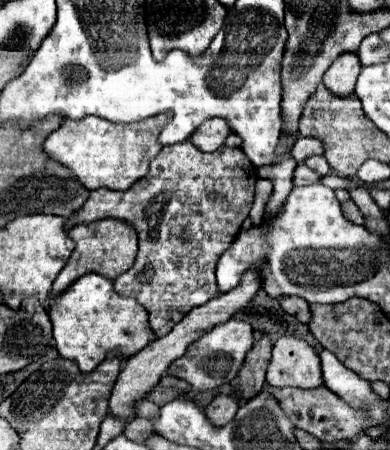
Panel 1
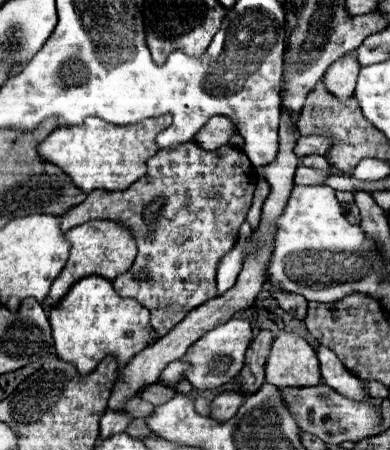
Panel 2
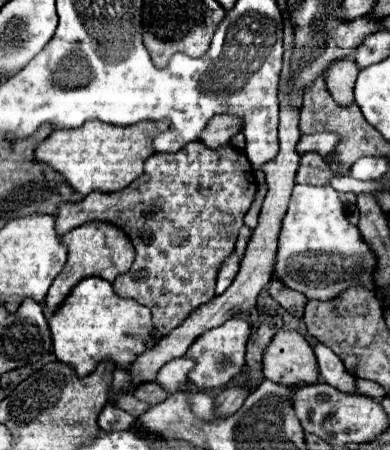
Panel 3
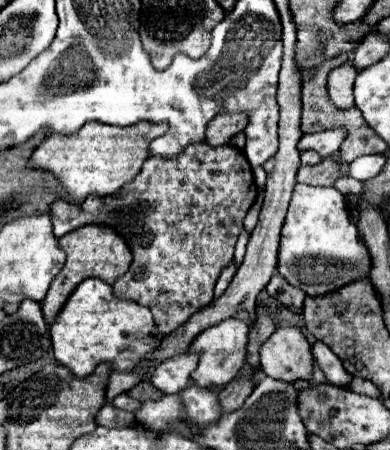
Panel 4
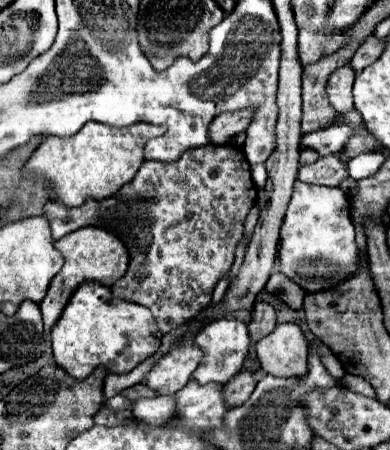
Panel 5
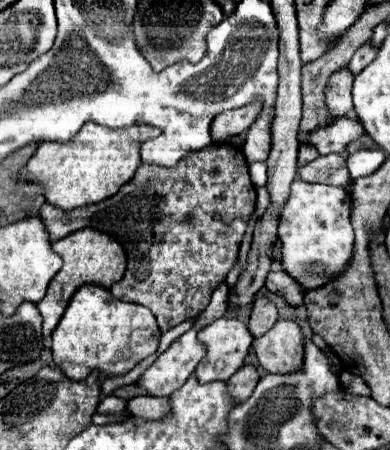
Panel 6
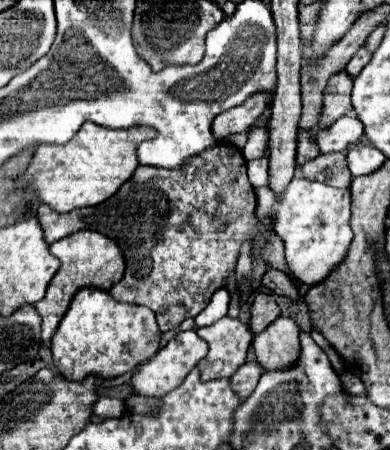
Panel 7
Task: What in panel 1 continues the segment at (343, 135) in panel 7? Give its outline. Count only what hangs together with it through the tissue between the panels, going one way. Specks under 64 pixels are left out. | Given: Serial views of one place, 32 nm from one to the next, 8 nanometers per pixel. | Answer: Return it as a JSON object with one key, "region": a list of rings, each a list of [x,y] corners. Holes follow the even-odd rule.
{"region":[[[298,137],[291,149],[291,155],[298,162],[302,164],[306,158],[310,156],[316,156],[316,154],[322,154],[322,142],[312,137]]]}

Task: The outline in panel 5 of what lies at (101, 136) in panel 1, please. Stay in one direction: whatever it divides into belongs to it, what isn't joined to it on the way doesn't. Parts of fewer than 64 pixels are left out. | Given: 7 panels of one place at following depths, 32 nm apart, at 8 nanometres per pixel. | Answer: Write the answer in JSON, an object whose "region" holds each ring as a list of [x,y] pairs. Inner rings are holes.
{"region":[[[86,122],[82,130],[70,138],[58,138],[58,136],[44,138],[44,142],[36,148],[36,152],[26,162],[26,170],[32,174],[40,174],[52,182],[54,186],[52,200],[62,202],[64,206],[80,206],[86,198],[108,198],[116,194],[124,184],[128,184],[136,176],[140,164],[144,162],[146,142],[154,136],[162,136],[164,132],[166,132],[166,126],[154,126],[146,122],[138,122],[126,128],[112,128],[100,122]]]}

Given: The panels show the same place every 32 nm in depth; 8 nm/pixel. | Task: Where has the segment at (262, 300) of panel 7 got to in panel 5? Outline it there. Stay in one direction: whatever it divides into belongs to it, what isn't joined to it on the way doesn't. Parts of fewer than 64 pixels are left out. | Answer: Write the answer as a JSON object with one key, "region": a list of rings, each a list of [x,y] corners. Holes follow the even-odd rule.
{"region":[[[256,302],[254,306],[254,314],[252,314],[252,322],[248,326],[250,330],[250,360],[256,360],[256,344],[268,336],[276,326],[276,312],[270,304],[266,302]]]}

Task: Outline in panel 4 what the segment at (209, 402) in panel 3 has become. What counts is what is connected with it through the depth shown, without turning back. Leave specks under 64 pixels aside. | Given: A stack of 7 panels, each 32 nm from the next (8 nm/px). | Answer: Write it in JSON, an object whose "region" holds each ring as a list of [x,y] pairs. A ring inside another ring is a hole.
{"region":[[[192,384],[186,390],[182,390],[180,396],[190,414],[190,420],[198,426],[214,424],[222,414],[220,404],[218,404],[218,394],[210,388],[200,388],[200,386]]]}

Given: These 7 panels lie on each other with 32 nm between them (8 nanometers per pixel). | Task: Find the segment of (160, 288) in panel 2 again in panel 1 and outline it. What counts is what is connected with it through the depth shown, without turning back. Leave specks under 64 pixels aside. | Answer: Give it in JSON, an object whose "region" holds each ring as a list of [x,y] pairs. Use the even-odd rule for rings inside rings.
{"region":[[[190,142],[164,146],[162,152],[150,162],[150,170],[142,180],[138,180],[126,192],[108,190],[108,188],[94,190],[88,198],[88,204],[84,204],[84,208],[76,212],[72,220],[66,220],[66,228],[72,228],[80,222],[92,222],[96,218],[120,218],[134,224],[140,240],[138,256],[132,268],[120,274],[118,280],[114,280],[114,290],[120,296],[132,296],[142,308],[146,308],[154,336],[162,338],[192,308],[202,306],[208,300],[220,296],[216,284],[216,262],[234,240],[226,236],[238,236],[240,226],[252,208],[256,180],[258,180],[256,170],[240,148],[222,146],[212,154],[204,154],[198,148],[194,148]]]}

